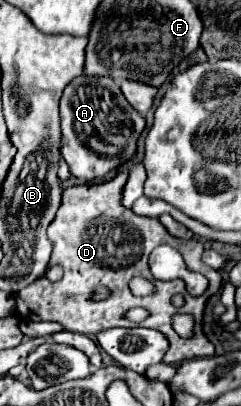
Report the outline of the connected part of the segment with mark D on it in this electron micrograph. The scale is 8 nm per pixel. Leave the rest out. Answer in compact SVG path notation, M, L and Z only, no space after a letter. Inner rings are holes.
M122 170L114 180L104 182L104 184L86 184L66 188L64 202L48 230L48 234L52 238L52 246L54 246L50 262L64 266L64 278L58 282L50 282L46 276L42 276L34 284L30 284L22 292L18 292L16 294L16 314L28 314L28 320L34 320L34 322L52 320L52 322L62 324L70 332L78 332L78 334L86 334L86 336L94 338L98 332L114 328L114 326L134 326L132 322L128 322L124 318L124 312L134 306L142 306L142 308L150 310L150 318L144 320L142 326L160 330L170 342L170 356L164 356L166 364L180 364L182 360L190 360L190 358L214 356L214 344L206 338L200 324L204 318L204 306L206 306L208 298L222 288L222 276L214 268L204 266L204 262L202 262L204 242L200 238L190 238L190 240L178 238L178 252L182 254L188 270L200 272L210 280L208 292L204 296L192 298L186 292L184 280L180 280L180 278L164 282L164 280L156 280L152 276L152 272L148 268L150 252L164 242L176 244L176 238L172 238L168 234L168 230L160 224L158 218L138 216L120 204L126 178L128 178L128 170ZM62 234L66 234L66 240L62 240ZM62 242L66 242L66 246ZM134 276L144 276L144 278L152 280L156 284L158 292L152 296L146 296L146 298L132 296L128 282ZM100 284L108 286L112 290L112 296L104 302L94 304L88 300L88 294L92 294L92 288L100 286ZM174 294L182 294L186 300L186 306L174 308L172 306ZM176 312L190 312L196 316L194 338L188 338L188 340L180 338L172 330L170 316Z

